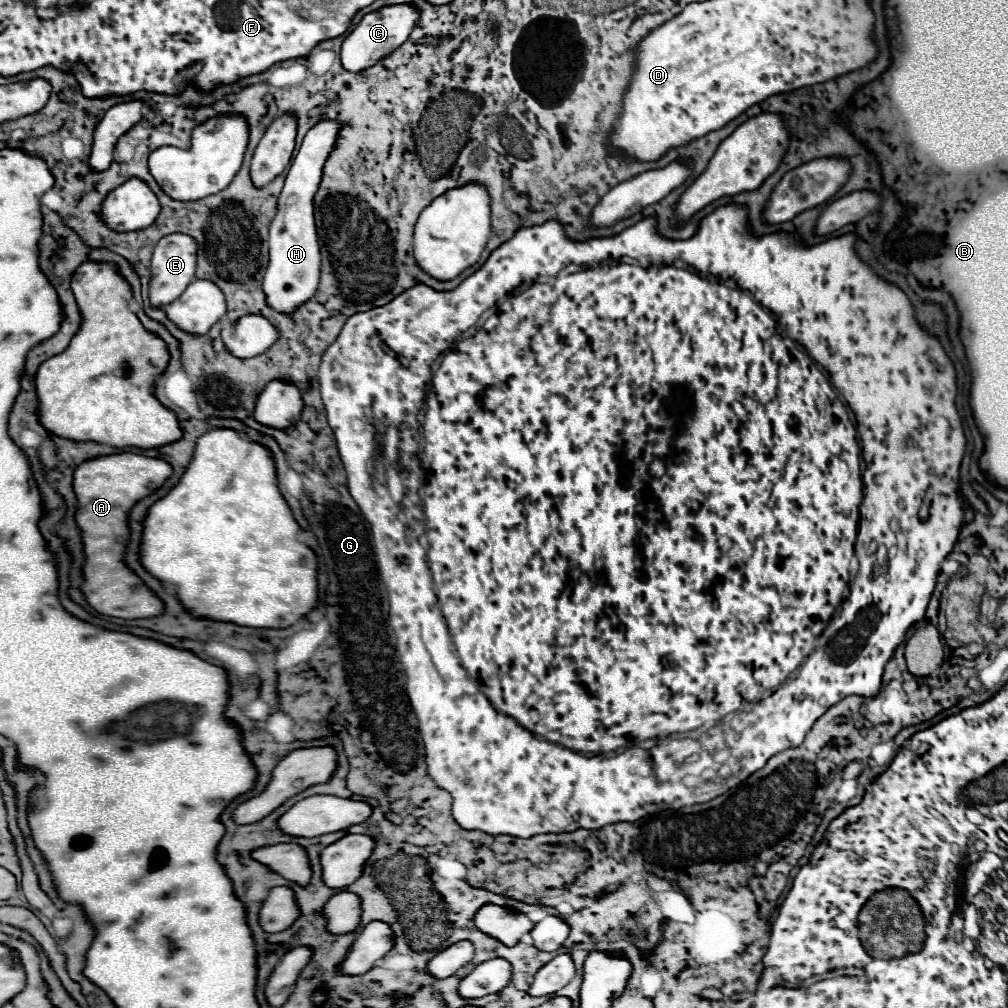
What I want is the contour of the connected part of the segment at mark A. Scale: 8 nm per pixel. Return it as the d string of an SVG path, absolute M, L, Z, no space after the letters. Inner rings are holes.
M122 452L112 456L100 456L94 460L82 462L74 472L74 492L78 498L78 512L76 522L84 532L84 550L86 550L86 564L84 564L84 584L82 590L86 594L86 600L92 608L96 608L102 614L114 616L114 618L150 618L164 612L164 602L158 598L156 592L152 592L140 576L126 566L124 554L126 546L130 542L130 528L128 528L128 514L132 506L152 494L156 488L160 488L168 478L172 476L172 466L162 458L148 458L142 454Z

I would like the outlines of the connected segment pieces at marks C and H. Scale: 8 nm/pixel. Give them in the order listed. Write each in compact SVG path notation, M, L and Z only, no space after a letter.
M392 4L392 6L382 6L374 12L364 14L364 18L346 36L346 40L342 44L342 52L340 52L342 66L350 72L360 72L364 68L374 66L384 56L394 52L410 36L410 32L418 24L418 18L420 18L420 12L418 12L418 8L414 8L414 4Z
M322 120L314 128L310 128L310 132L306 134L292 162L292 168L286 176L284 190L278 198L278 214L270 226L270 240L268 240L270 264L268 264L262 288L268 296L268 304L280 312L292 312L298 304L312 298L318 288L322 256L318 248L318 230L316 230L316 218L314 218L314 192L318 192L318 184L322 182L322 164L326 164L326 156L330 156L330 148L334 148L334 144L338 142L338 128L342 128L342 124L334 124L334 120Z

